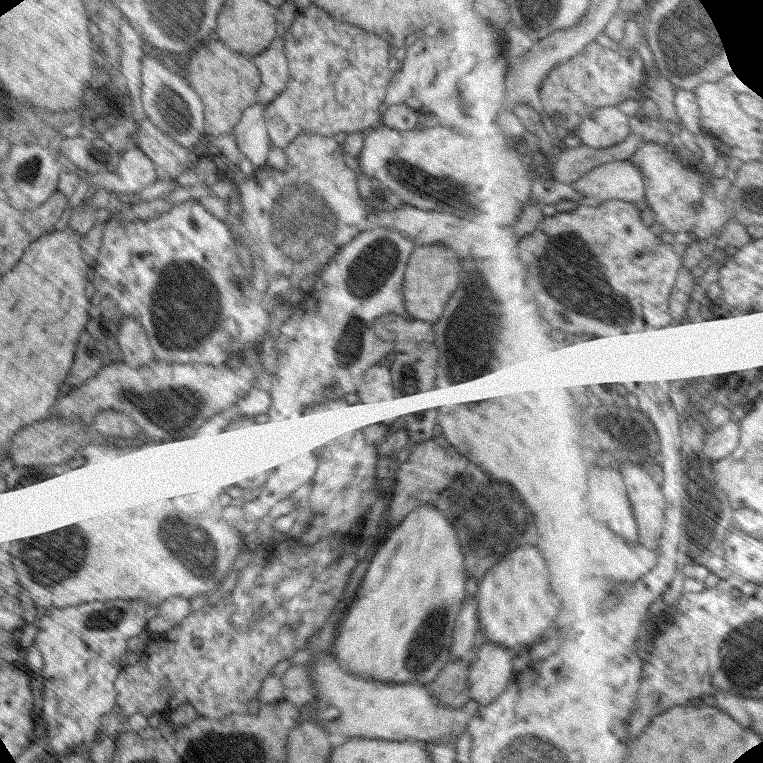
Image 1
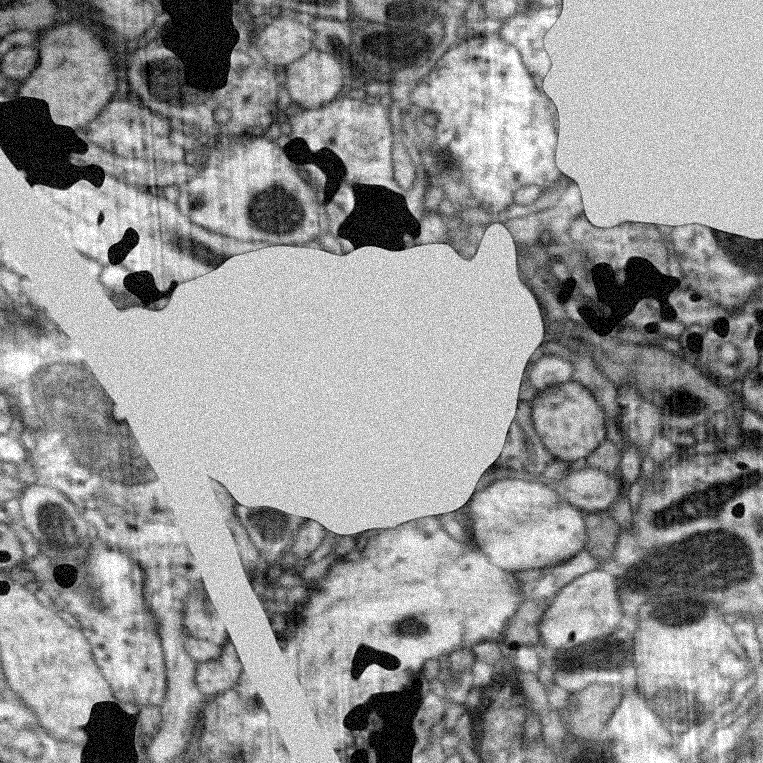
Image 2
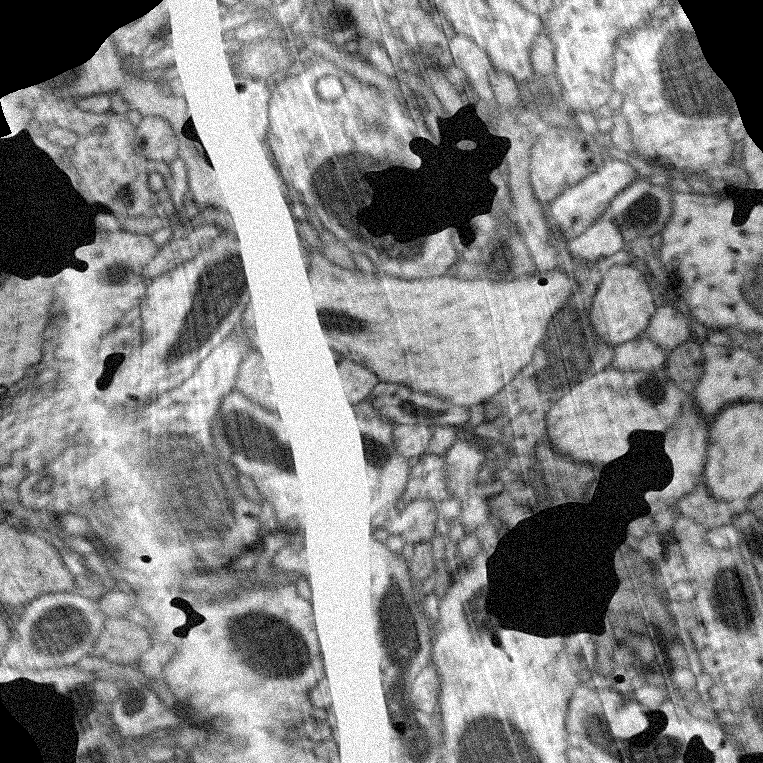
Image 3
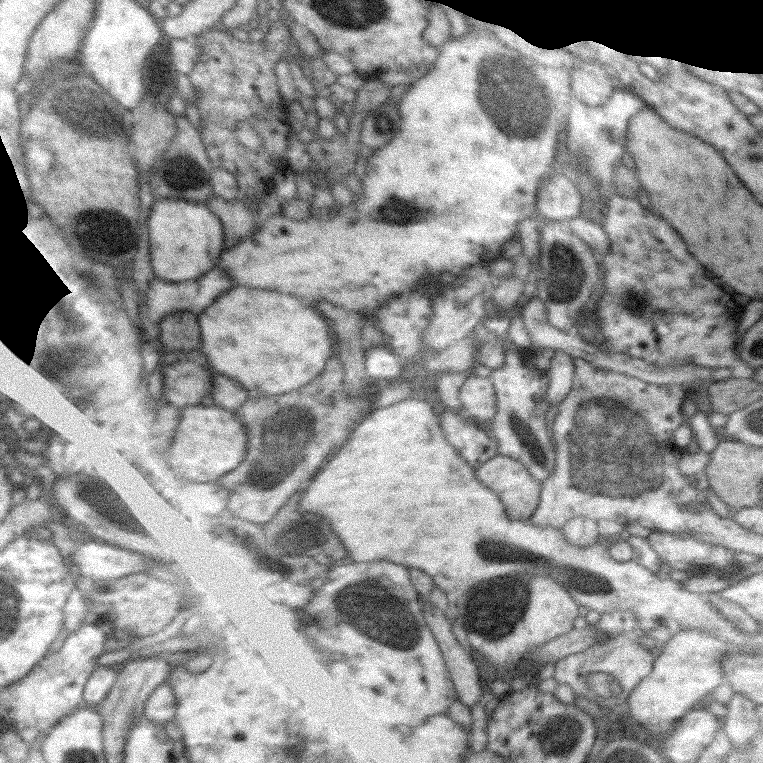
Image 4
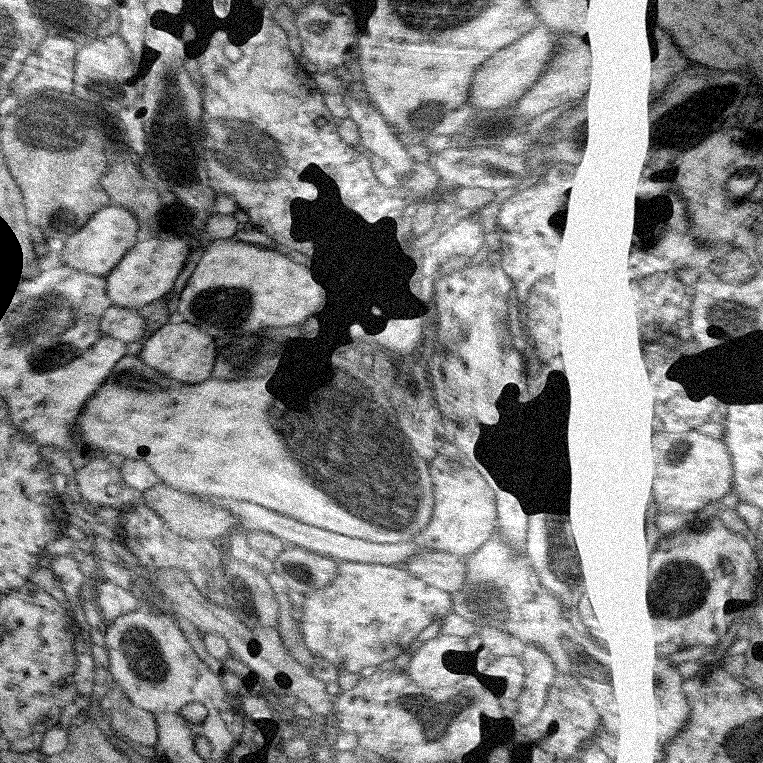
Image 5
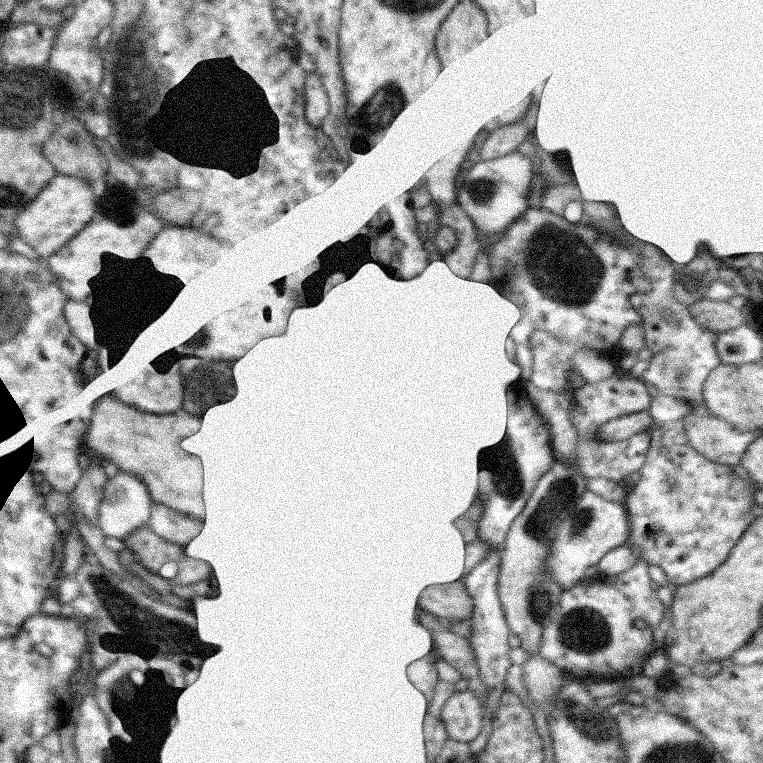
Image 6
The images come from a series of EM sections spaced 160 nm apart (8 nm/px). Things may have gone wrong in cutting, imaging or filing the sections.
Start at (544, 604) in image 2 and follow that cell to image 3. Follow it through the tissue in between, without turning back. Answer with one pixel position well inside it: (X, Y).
(699, 505)

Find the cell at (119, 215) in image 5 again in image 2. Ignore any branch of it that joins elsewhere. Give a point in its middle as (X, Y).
(585, 608)

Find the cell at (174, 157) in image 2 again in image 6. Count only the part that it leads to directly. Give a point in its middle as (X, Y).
(593, 636)

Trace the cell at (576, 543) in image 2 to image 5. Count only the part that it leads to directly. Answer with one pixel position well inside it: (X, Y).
(235, 288)

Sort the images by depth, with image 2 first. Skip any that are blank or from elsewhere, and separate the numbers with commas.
2, 4, 3, 1, 6, 5

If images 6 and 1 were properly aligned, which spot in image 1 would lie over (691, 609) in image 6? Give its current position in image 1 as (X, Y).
(404, 16)

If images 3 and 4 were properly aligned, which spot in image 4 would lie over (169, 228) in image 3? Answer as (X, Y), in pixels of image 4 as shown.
(527, 677)

